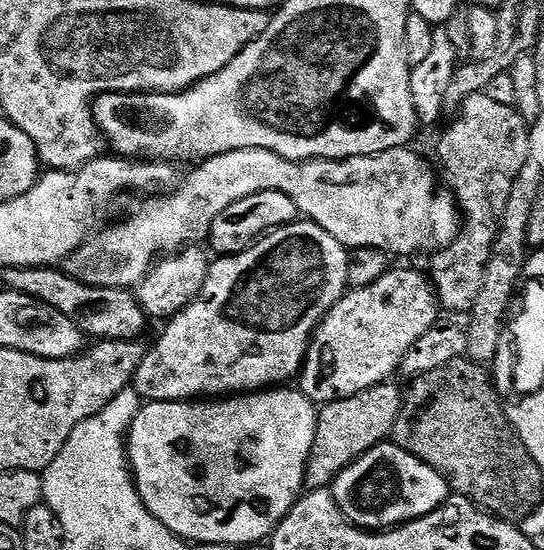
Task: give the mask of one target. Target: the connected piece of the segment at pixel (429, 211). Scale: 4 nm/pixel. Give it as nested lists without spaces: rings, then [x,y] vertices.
[[[412,147],[402,149],[391,149],[385,153],[381,153],[378,157],[351,157],[345,161],[291,161],[290,159],[282,159],[282,155],[274,155],[274,151],[266,151],[265,149],[243,149],[242,151],[230,151],[223,153],[217,157],[209,157],[201,160],[195,166],[196,169],[188,178],[181,180],[176,188],[171,190],[167,195],[152,195],[147,198],[148,201],[141,207],[137,213],[129,215],[125,221],[120,221],[117,225],[112,225],[109,229],[101,228],[99,232],[88,238],[88,242],[78,251],[74,251],[68,256],[68,260],[63,262],[62,268],[65,273],[68,273],[74,279],[78,279],[87,285],[94,287],[114,287],[115,289],[131,289],[135,290],[140,282],[157,260],[165,255],[171,255],[187,246],[197,243],[207,242],[208,233],[212,229],[214,219],[218,219],[218,215],[222,215],[222,211],[226,211],[226,207],[230,207],[230,203],[238,203],[238,199],[246,199],[246,195],[258,195],[258,191],[282,191],[282,195],[290,195],[290,199],[294,199],[294,203],[298,207],[298,211],[307,220],[313,221],[318,227],[322,227],[322,231],[330,231],[330,235],[334,235],[334,239],[338,239],[338,243],[342,243],[344,248],[351,251],[361,249],[362,247],[374,247],[381,249],[384,253],[404,257],[407,253],[416,253],[419,249],[424,249],[433,241],[433,246],[443,247],[449,245],[460,233],[462,224],[462,213],[458,208],[455,197],[447,188],[439,187],[436,189],[436,181],[438,185],[438,173],[435,168],[431,169],[418,154],[412,150]]]

